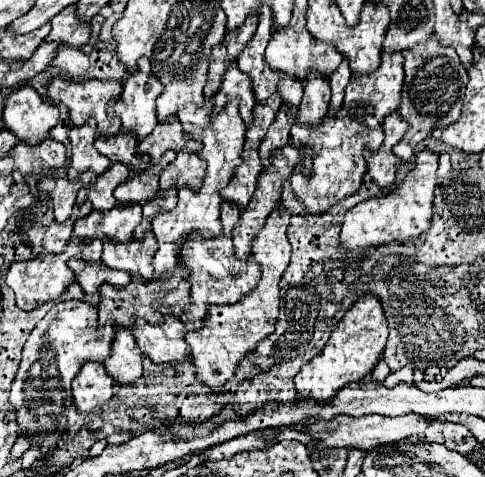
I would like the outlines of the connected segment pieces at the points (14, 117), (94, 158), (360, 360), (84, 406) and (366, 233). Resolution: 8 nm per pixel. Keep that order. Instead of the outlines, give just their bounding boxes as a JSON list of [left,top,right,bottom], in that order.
[[3,86,59,146],[67,122,111,180],[293,294,387,404],[73,362,113,412],[341,150,437,260]]

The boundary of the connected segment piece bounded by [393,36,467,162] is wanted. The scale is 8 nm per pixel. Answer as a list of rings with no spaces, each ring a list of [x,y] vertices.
[[[435,36],[413,50],[403,52],[405,56],[405,84],[403,84],[403,102],[399,108],[401,118],[409,124],[409,130],[401,142],[393,148],[395,156],[401,162],[409,162],[415,156],[417,144],[421,144],[435,128],[447,128],[459,120],[461,100],[467,84],[467,70],[461,66],[457,52],[451,46],[441,46]]]

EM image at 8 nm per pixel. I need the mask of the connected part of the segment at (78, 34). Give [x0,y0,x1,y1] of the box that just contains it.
[45,4,89,46]

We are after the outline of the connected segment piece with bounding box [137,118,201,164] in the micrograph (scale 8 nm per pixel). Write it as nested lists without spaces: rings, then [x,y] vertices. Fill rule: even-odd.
[[[169,118],[169,126],[157,126],[157,130],[153,130],[153,134],[149,134],[149,138],[145,138],[145,142],[137,144],[137,154],[149,154],[151,162],[157,164],[163,156],[165,150],[187,150],[187,152],[199,152],[201,150],[201,142],[193,140],[181,126],[179,118]]]

